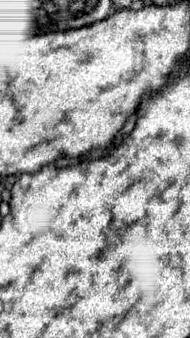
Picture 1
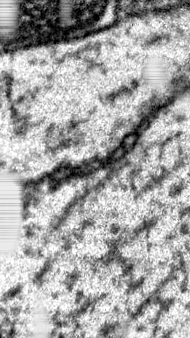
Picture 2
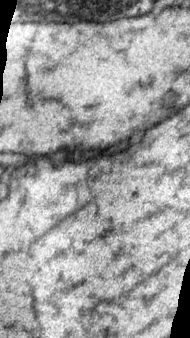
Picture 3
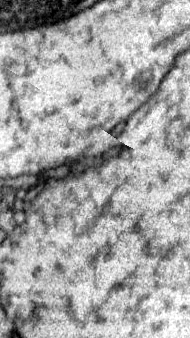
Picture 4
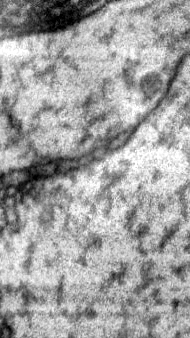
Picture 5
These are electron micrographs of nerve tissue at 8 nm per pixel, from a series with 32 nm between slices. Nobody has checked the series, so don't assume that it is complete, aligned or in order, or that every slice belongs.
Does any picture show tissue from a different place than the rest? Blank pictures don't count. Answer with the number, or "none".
none

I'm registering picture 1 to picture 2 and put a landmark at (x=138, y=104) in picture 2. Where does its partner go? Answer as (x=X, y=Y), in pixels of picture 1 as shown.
(x=137, y=94)

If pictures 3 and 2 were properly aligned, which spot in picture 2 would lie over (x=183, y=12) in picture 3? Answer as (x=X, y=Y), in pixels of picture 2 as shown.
(x=152, y=12)

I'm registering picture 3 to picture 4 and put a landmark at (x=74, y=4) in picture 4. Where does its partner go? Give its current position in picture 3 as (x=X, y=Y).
(x=120, y=9)

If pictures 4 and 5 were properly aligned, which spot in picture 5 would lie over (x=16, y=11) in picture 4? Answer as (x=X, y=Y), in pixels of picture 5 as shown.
(x=25, y=15)

